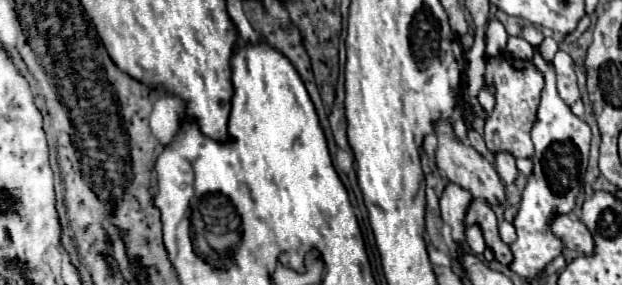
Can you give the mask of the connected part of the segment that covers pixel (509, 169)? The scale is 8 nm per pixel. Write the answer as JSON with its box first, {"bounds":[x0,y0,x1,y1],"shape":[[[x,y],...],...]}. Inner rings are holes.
{"bounds":[495,152,519,186],"shape":[[[499,152],[499,156],[495,156],[495,166],[497,166],[497,172],[501,176],[501,180],[509,186],[515,182],[515,178],[519,176],[519,170],[515,166],[515,158],[507,152]]]}

